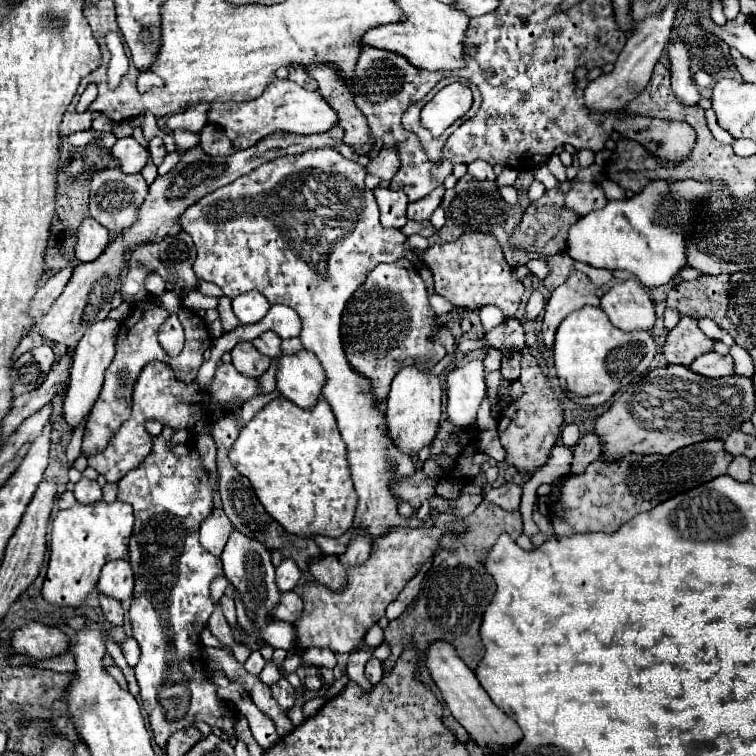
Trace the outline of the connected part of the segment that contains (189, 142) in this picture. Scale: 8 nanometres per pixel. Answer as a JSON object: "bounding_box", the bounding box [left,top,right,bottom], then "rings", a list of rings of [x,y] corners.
{"bounding_box":[173,129,199,149],"rings":[[[175,129],[173,137],[175,137],[177,149],[191,149],[199,143],[199,133],[191,133],[191,131],[185,131],[185,129]]]}

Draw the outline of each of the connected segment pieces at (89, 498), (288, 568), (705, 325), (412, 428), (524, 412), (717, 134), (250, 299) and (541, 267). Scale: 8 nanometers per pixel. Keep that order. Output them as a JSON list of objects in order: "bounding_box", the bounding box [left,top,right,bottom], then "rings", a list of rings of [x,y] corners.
[{"bounding_box":[75,477,101,505],"rings":[[[81,477],[79,483],[75,483],[75,499],[83,505],[91,505],[91,503],[97,503],[101,501],[101,487],[97,485],[97,481],[89,481],[85,477]]]},{"bounding_box":[277,559,301,591],"rings":[[[283,559],[281,565],[277,567],[277,587],[281,591],[295,589],[295,585],[299,583],[299,577],[301,577],[301,571],[291,559]]]},{"bounding_box":[698,318,735,347],"rings":[[[703,318],[699,320],[698,325],[709,338],[713,340],[719,340],[729,347],[735,344],[733,337],[731,337],[727,331],[720,328],[713,320],[709,318]]]},{"bounding_box":[385,367,443,455],"rings":[[[417,367],[401,369],[401,373],[391,383],[391,391],[385,403],[387,435],[391,435],[395,447],[401,447],[401,451],[407,451],[407,455],[417,455],[423,447],[431,445],[439,429],[441,397],[443,397],[443,391],[441,391],[439,377],[431,373],[423,373]]]},{"bounding_box":[499,351,563,473],"rings":[[[525,351],[521,359],[521,377],[519,381],[523,383],[523,395],[513,403],[515,407],[515,417],[509,415],[507,423],[507,413],[499,419],[499,439],[501,445],[507,451],[507,463],[511,463],[517,471],[521,473],[535,473],[539,467],[543,467],[551,455],[553,445],[557,443],[561,425],[563,425],[563,409],[549,387],[545,375],[541,373],[537,359]]]},{"bounding_box":[705,109,735,145],"rings":[[[708,109],[705,111],[706,122],[712,135],[715,137],[717,141],[731,145],[735,142],[735,139],[730,135],[730,133],[728,133],[718,125],[714,115],[715,113],[712,109]]]},{"bounding_box":[233,291,271,325],"rings":[[[249,291],[233,299],[233,311],[243,325],[261,321],[263,315],[269,311],[269,307],[271,303],[259,291]]]},{"bounding_box":[527,259,549,279],"rings":[[[533,259],[533,261],[529,261],[527,267],[529,267],[529,271],[531,271],[535,277],[539,277],[539,279],[545,279],[545,277],[549,275],[549,267],[547,267],[547,263],[541,261],[541,259]]]}]

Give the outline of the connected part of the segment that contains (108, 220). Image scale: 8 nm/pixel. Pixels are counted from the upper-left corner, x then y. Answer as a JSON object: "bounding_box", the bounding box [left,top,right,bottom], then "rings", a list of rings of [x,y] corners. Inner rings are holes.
{"bounding_box":[89,169,147,233],"rings":[[[103,169],[95,171],[91,181],[91,197],[89,197],[89,215],[97,219],[103,227],[107,227],[111,233],[119,233],[127,227],[131,227],[137,219],[137,205],[143,203],[147,195],[147,183],[141,177],[141,173],[135,175],[123,175],[119,169]]]}

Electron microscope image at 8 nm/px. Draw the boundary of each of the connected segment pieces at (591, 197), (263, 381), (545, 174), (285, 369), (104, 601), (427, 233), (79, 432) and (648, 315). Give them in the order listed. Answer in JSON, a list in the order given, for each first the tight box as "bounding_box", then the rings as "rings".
[{"bounding_box":[565,183,605,215],"rings":[[[573,183],[567,193],[565,207],[573,209],[577,215],[587,215],[589,211],[601,209],[605,203],[605,193],[597,183]]]},{"bounding_box":[259,369,275,393],"rings":[[[269,369],[263,377],[259,377],[259,393],[271,393],[275,389],[275,369]]]},{"bounding_box":[533,165,559,189],"rings":[[[547,165],[537,167],[537,169],[533,171],[533,175],[535,175],[535,179],[537,179],[537,181],[541,181],[547,189],[553,189],[553,187],[557,187],[557,185],[559,185],[559,181],[551,175],[551,171],[547,169]]]},{"bounding_box":[277,349,327,409],"rings":[[[303,349],[297,355],[281,355],[277,389],[283,397],[293,401],[301,409],[311,409],[321,397],[323,383],[327,383],[323,367],[319,359],[311,355],[311,351]]]},{"bounding_box":[99,595,125,627],"rings":[[[99,595],[99,601],[101,601],[101,609],[103,609],[105,619],[115,627],[123,627],[123,613],[125,611],[123,611],[121,603],[115,599],[109,599],[105,595]]]},{"bounding_box":[401,221,437,237],"rings":[[[407,221],[407,225],[401,229],[407,237],[411,237],[413,233],[421,235],[421,237],[431,237],[437,233],[437,229],[431,225],[431,221],[419,221],[419,223],[413,223],[413,221]]]},{"bounding_box":[67,421,85,467],"rings":[[[85,421],[73,431],[73,437],[69,441],[69,447],[67,447],[67,461],[69,461],[69,467],[73,467],[75,459],[81,455],[81,437],[83,437],[83,429],[85,429]]]},{"bounding_box":[601,279,655,331],"rings":[[[637,279],[619,281],[601,299],[601,309],[621,331],[651,331],[655,305]]]}]

